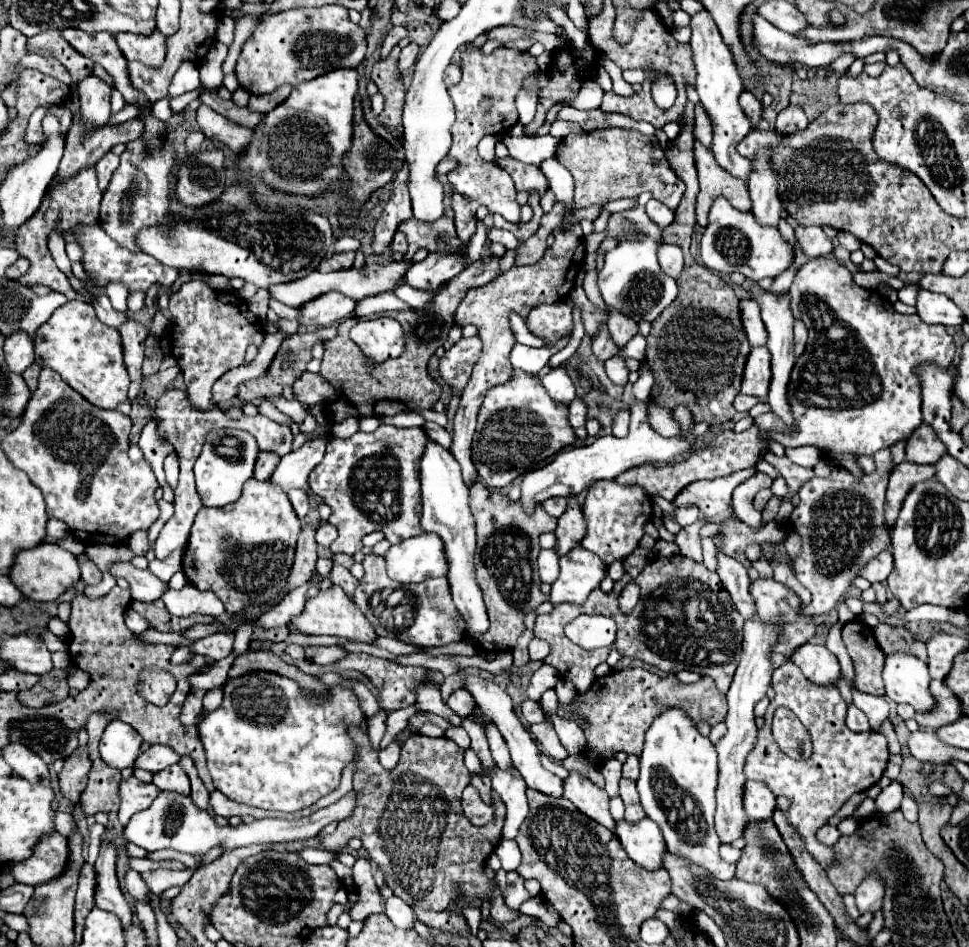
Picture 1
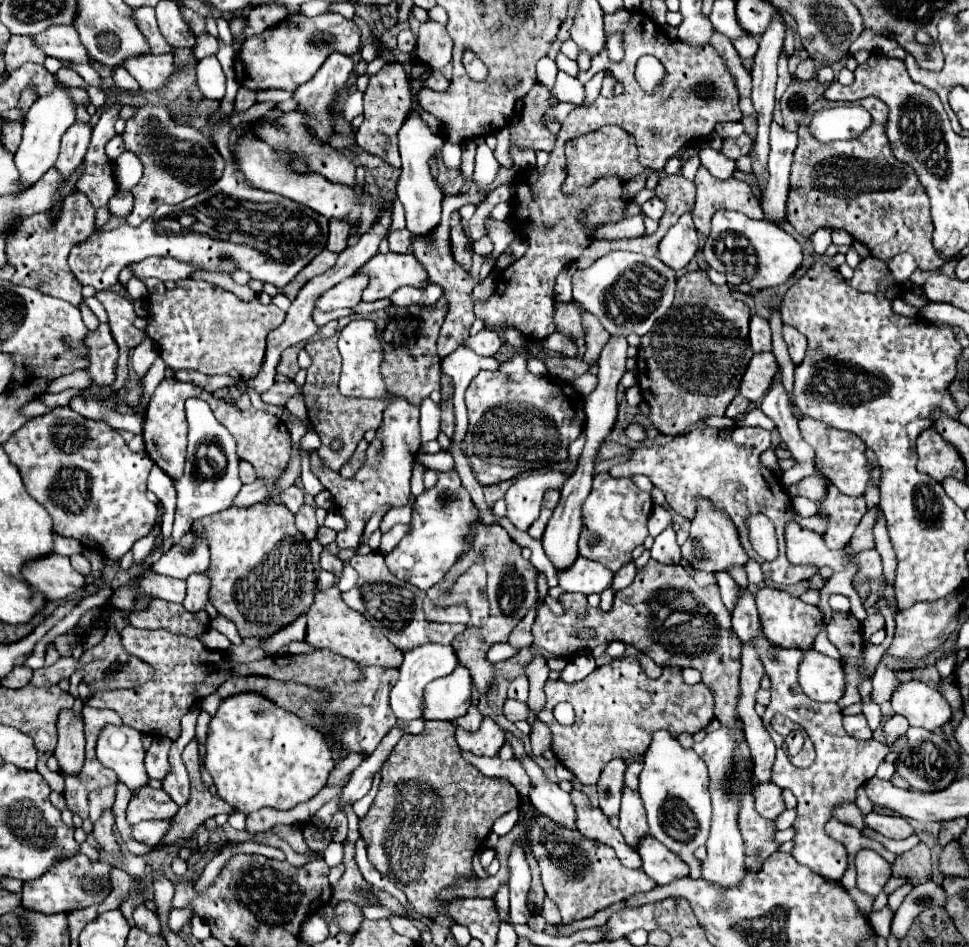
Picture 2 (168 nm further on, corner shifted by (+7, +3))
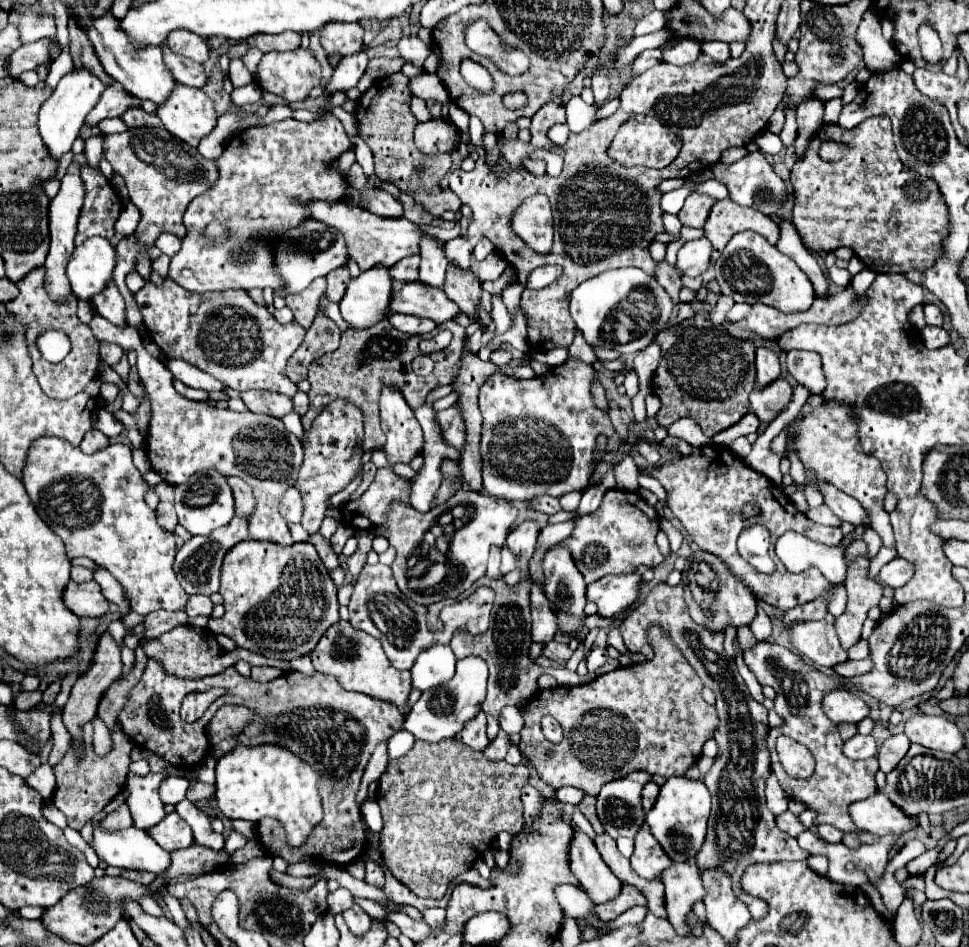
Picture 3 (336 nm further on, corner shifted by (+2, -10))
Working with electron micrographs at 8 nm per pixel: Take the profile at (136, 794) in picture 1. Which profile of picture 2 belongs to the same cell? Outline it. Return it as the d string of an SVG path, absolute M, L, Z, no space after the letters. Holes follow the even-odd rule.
M146 786L142 788L142 792L138 792L138 796L132 796L128 810L126 810L126 820L130 826L138 824L140 820L164 820L170 818L178 812L178 804L174 804L174 800L170 800L170 796L160 788L152 788Z

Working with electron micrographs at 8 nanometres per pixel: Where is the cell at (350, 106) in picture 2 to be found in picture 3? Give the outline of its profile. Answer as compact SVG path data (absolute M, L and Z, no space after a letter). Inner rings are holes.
M323 113L321 121L303 123L297 119L285 119L279 123L271 123L267 127L253 127L237 133L221 157L215 159L215 167L219 169L219 181L207 189L207 193L199 195L185 211L185 227L187 237L179 253L171 257L169 277L177 281L181 287L191 289L191 293L207 293L207 291L223 291L223 289L253 289L253 287L271 287L273 291L283 289L283 281L279 281L279 273L275 271L273 261L273 245L287 237L287 233L303 221L311 219L307 205L311 201L337 203L345 199L347 181L335 167L341 153L349 149L347 133L341 121L333 113ZM211 221L219 221L227 231L229 241L211 243L205 237L205 229Z

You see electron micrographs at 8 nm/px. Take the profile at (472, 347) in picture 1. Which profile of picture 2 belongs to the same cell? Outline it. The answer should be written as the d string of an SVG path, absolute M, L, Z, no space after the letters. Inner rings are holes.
M484 328L484 330L480 330L476 336L466 338L466 340L462 342L462 346L464 346L464 348L470 348L472 352L476 352L476 354L480 354L480 356L494 356L494 354L500 350L502 342L500 342L500 338L498 338L496 332Z

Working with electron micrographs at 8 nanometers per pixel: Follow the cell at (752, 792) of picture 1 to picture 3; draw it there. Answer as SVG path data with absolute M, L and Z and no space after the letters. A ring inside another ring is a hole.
M791 811L781 813L781 815L777 817L777 825L779 825L779 829L781 829L781 831L789 833L791 837L799 837L799 835L807 829L807 827L799 821L799 817L795 817Z

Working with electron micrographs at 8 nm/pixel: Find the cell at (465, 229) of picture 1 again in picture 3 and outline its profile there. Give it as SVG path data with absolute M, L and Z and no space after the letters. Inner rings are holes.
M451 265L447 269L447 279L443 285L443 291L447 293L447 297L451 301L455 301L459 305L459 309L469 315L473 321L477 321L483 329L481 319L477 317L477 305L479 305L479 297L481 297L481 281L475 277L475 273L463 271L455 265Z

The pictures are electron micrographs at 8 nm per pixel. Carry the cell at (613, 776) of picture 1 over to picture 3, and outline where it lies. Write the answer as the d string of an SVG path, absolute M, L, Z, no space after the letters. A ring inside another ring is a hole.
M635 771L619 781L603 785L597 795L597 817L613 839L635 837L643 825L645 811L641 805L641 791L647 781L651 781L649 773Z

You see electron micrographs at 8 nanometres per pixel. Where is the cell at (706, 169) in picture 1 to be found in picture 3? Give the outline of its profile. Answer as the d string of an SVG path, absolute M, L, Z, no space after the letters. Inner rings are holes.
M731 199L717 201L705 223L705 237L713 245L713 263L721 257L727 241L741 231L755 231L763 235L771 245L775 245L775 241L779 239L779 225L773 219L751 207L735 205Z

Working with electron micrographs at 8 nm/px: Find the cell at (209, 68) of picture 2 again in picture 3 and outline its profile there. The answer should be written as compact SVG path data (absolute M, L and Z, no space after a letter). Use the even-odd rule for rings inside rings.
M249 83L249 85L241 87L241 89L235 89L235 91L231 93L231 101L233 101L233 105L237 105L237 107L257 103L259 99L261 99L261 91L259 91L259 87L253 85L253 83Z

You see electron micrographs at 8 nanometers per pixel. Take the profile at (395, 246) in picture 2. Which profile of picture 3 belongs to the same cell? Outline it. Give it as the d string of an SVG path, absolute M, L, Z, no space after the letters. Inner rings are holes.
M419 255L405 257L399 263L391 267L391 277L399 283L413 283L417 281L417 271L419 271Z

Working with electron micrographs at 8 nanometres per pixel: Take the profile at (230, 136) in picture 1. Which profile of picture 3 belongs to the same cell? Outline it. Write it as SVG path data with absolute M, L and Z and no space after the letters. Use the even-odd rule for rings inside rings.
M315 201L311 203L309 209L313 219L325 221L327 225L339 229L345 235L351 259L361 267L361 271L371 269L375 263L385 263L387 267L393 267L397 261L405 257L419 255L419 241L425 235L425 231L421 231L415 223L407 221L405 217L399 217L399 219L379 217L371 211L359 209L357 205L351 205L345 201L331 203L331 205L325 205L323 201Z

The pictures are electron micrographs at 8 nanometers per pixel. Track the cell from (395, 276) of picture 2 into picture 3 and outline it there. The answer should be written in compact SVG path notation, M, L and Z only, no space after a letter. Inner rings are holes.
M419 281L405 283L403 289L393 295L391 311L425 317L435 321L435 325L457 319L461 313L461 309L451 299L447 299L443 289L431 289Z

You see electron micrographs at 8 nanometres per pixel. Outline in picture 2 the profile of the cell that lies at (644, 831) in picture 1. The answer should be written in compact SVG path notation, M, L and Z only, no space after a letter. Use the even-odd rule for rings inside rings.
M652 836L642 838L636 846L636 852L642 858L642 870L656 884L668 884L670 880L688 874L688 866L668 848L662 848L662 844L658 844L658 840L654 840Z

